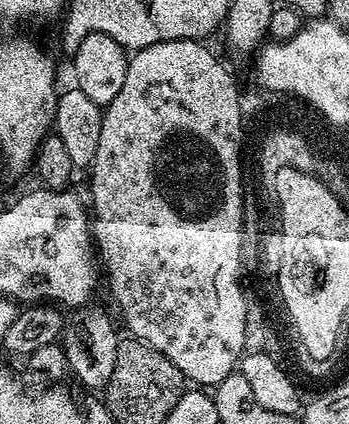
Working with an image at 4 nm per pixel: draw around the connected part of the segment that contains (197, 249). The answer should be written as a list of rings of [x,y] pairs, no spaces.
[[[170,40],[170,41],[169,41],[169,42],[157,42],[157,43],[156,43],[156,44],[154,44],[154,45],[153,45],[153,46],[149,46],[149,47],[148,47],[148,48],[140,48],[140,49],[138,49],[138,51],[136,51],[136,52],[135,52],[135,53],[134,53],[134,55],[132,55],[132,56],[131,56],[131,57],[130,57],[130,59],[128,59],[128,61],[127,61],[127,69],[126,69],[126,70],[125,70],[125,82],[124,82],[124,84],[123,84],[123,85],[122,85],[122,86],[121,86],[121,91],[120,91],[120,92],[119,92],[119,93],[117,93],[117,98],[113,98],[113,102],[109,102],[109,103],[108,103],[108,104],[107,104],[107,105],[105,105],[105,107],[104,107],[104,108],[103,108],[103,121],[102,121],[102,122],[101,122],[101,138],[100,138],[100,140],[98,140],[98,141],[97,141],[97,154],[96,154],[96,155],[95,155],[95,160],[94,160],[94,162],[93,162],[93,163],[92,163],[92,164],[91,164],[91,166],[90,166],[90,169],[89,169],[89,175],[91,175],[91,204],[90,204],[90,200],[89,200],[89,208],[90,208],[90,211],[91,211],[91,212],[92,212],[92,213],[93,213],[93,244],[94,244],[94,247],[95,247],[95,248],[96,248],[96,249],[97,249],[97,256],[98,256],[98,259],[99,259],[99,260],[100,260],[100,261],[101,261],[101,264],[102,264],[102,267],[103,267],[103,264],[104,264],[104,266],[105,266],[105,267],[107,267],[107,284],[108,284],[108,286],[109,286],[109,287],[111,287],[111,296],[112,296],[112,298],[113,298],[113,299],[115,299],[115,300],[116,300],[116,302],[117,302],[117,303],[119,303],[119,310],[120,310],[120,312],[121,312],[121,313],[122,313],[122,314],[123,314],[123,320],[124,320],[124,322],[125,322],[125,323],[127,323],[127,328],[128,328],[128,330],[129,330],[129,331],[131,331],[131,332],[128,332],[128,333],[130,333],[130,335],[131,335],[131,336],[132,336],[132,337],[134,337],[134,339],[137,339],[137,340],[140,340],[140,341],[141,341],[141,342],[145,342],[145,343],[146,343],[146,344],[148,344],[148,345],[149,345],[149,346],[153,346],[153,350],[161,350],[161,354],[165,354],[165,358],[169,358],[169,362],[173,362],[173,366],[177,366],[177,370],[181,370],[181,374],[182,374],[182,375],[183,375],[183,376],[184,376],[184,377],[185,377],[185,378],[186,378],[186,379],[187,379],[187,380],[188,380],[188,381],[190,381],[190,383],[191,383],[191,380],[192,380],[192,382],[193,382],[193,383],[195,383],[195,384],[192,384],[192,385],[195,385],[195,386],[207,386],[207,385],[203,385],[203,384],[208,384],[208,386],[214,386],[214,385],[216,385],[216,384],[220,384],[220,382],[222,382],[222,381],[223,381],[223,380],[224,380],[224,379],[225,379],[225,378],[229,378],[229,374],[230,374],[230,373],[231,373],[231,372],[233,372],[233,371],[236,371],[236,369],[238,369],[238,368],[239,368],[239,367],[240,367],[240,364],[241,364],[241,361],[242,361],[242,359],[243,359],[243,357],[244,357],[244,355],[245,355],[245,353],[244,353],[244,350],[243,350],[243,347],[244,347],[244,346],[245,346],[245,314],[246,314],[246,313],[247,313],[247,304],[248,304],[248,302],[247,302],[247,293],[246,293],[246,291],[245,291],[245,284],[244,284],[244,281],[243,281],[243,280],[242,280],[242,279],[241,279],[241,257],[242,257],[242,256],[243,256],[243,255],[244,255],[244,252],[245,252],[245,160],[244,160],[244,157],[243,157],[243,155],[244,155],[244,152],[245,152],[245,117],[244,117],[244,118],[243,118],[243,104],[242,104],[242,102],[241,102],[241,101],[239,101],[239,88],[238,88],[238,86],[237,86],[237,85],[235,85],[235,80],[234,80],[234,78],[233,78],[233,77],[231,77],[231,72],[230,72],[230,70],[229,70],[229,69],[227,69],[227,68],[226,68],[226,66],[225,66],[225,65],[223,65],[223,64],[222,64],[222,62],[221,62],[221,61],[219,61],[219,60],[218,60],[218,58],[217,58],[217,57],[215,57],[215,56],[214,56],[214,54],[213,54],[213,53],[211,53],[211,52],[210,52],[210,50],[209,50],[209,49],[207,49],[207,48],[206,48],[206,46],[205,46],[205,45],[206,45],[206,43],[203,43],[203,42],[200,42],[200,41],[198,41],[198,40]]]

